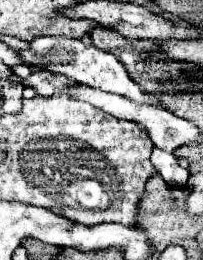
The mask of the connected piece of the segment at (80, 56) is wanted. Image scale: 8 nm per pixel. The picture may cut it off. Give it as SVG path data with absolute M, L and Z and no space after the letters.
M39 36L39 38L33 38L29 42L27 50L19 50L19 54L21 54L23 62L31 68L63 74L63 76L73 78L79 84L99 88L99 90L105 90L105 92L115 92L115 94L121 94L121 96L137 100L137 102L149 102L149 94L145 94L139 88L139 84L135 84L129 78L129 74L121 66L121 62L113 54L109 54L107 50L99 50L93 44L87 46L81 40L67 38L67 36Z

